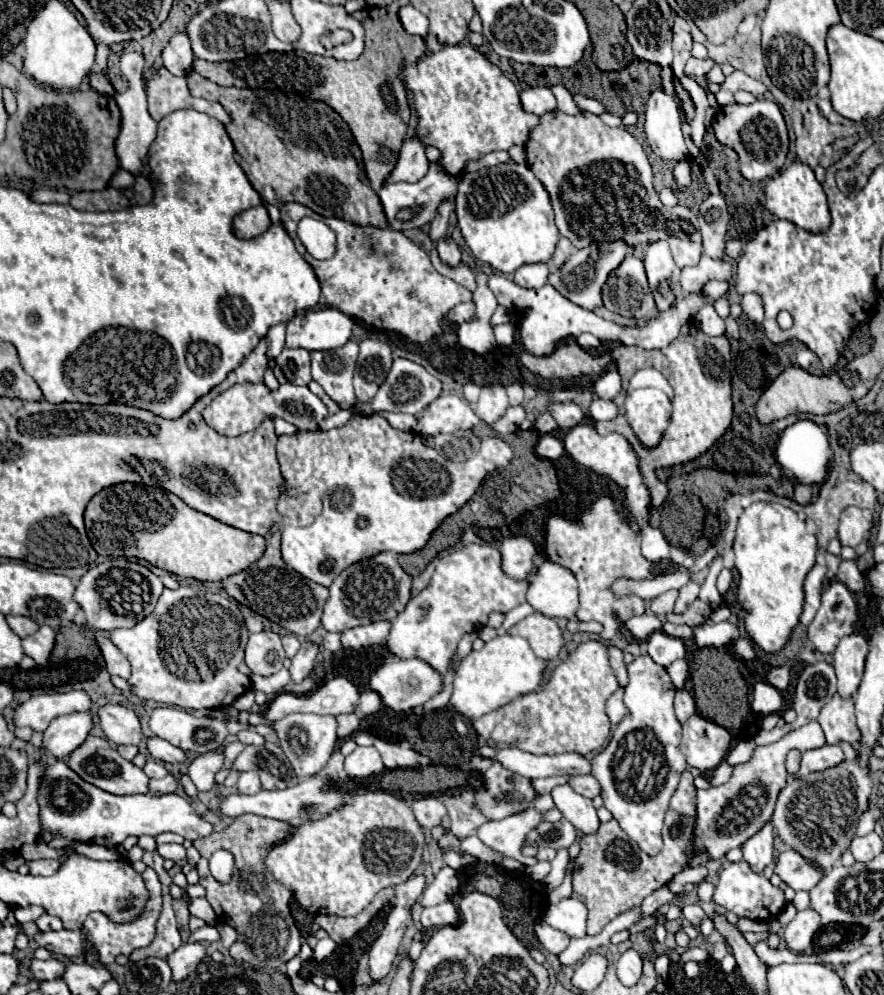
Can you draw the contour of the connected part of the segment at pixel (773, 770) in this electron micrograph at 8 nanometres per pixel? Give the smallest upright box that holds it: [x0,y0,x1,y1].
[688,720,824,868]

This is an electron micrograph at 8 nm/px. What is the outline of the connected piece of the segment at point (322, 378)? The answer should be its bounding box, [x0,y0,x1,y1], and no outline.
[312,342,358,408]

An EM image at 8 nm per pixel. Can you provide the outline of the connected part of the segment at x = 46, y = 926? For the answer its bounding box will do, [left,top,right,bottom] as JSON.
[36,914,62,932]

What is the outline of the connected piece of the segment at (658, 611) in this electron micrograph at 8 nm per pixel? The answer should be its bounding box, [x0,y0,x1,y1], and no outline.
[648,590,678,616]

